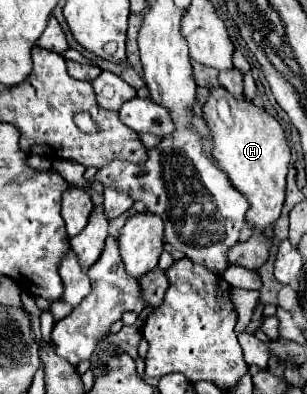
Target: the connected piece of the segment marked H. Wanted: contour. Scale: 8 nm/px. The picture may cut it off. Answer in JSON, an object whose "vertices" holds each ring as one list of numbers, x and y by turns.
{"vertices":[[209,87,209,97,203,105,203,121,207,123,209,131,211,131,211,141,213,141,213,161,217,163,217,167,221,171,227,173,231,185,249,201,249,209,247,209,247,223,255,225,259,231,265,225,273,225,279,215,281,215,281,207,285,201,285,177,287,177,287,169,289,169,289,161,291,161,291,149,287,145,285,139,285,131,279,125,279,121,265,109,255,105,253,101,241,97,233,97,225,87]]}

